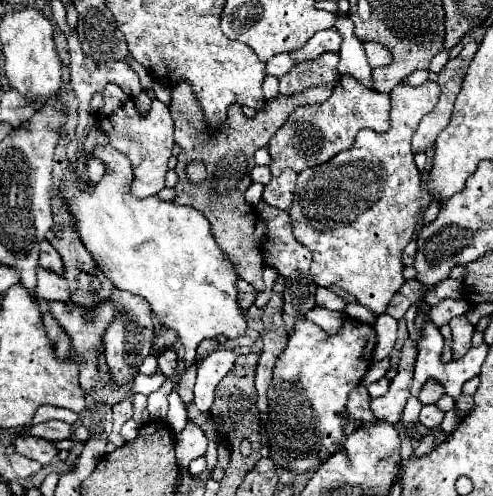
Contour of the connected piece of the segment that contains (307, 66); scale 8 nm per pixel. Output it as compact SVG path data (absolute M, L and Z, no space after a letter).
M326 53L318 55L312 61L304 61L294 65L290 73L280 77L280 93L284 95L294 95L298 91L304 91L312 83L330 83L332 87L338 81L338 53Z

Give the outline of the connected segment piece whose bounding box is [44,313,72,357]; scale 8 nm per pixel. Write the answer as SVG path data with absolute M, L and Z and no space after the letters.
M44 313L44 327L46 327L46 333L50 335L50 341L54 343L54 349L58 353L58 357L68 357L70 351L72 351L70 337L68 337L66 331L62 331L58 321L50 313Z

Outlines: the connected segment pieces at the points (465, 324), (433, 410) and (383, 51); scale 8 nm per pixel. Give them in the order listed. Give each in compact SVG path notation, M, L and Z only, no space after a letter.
M462 315L450 321L450 329L452 329L452 355L454 359L462 359L472 347L474 325L470 325L470 321Z
M424 405L422 411L420 411L419 420L422 425L426 425L428 429L432 427L438 427L444 419L444 413L436 407L436 405Z
M364 43L364 49L366 49L368 63L370 63L372 69L392 63L392 53L384 45L380 45L380 43Z

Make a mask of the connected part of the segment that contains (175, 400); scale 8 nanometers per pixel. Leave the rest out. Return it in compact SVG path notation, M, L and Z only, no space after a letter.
M170 393L168 395L168 403L170 403L170 409L168 409L168 417L166 417L166 423L170 425L170 429L174 433L180 433L188 421L188 413L186 413L186 407L184 403L180 401L178 393Z

